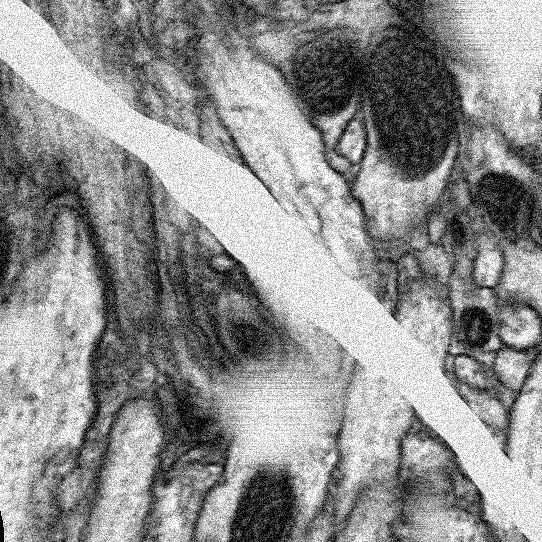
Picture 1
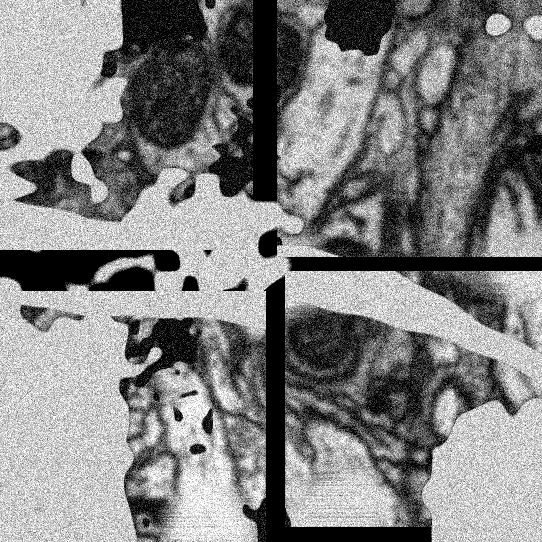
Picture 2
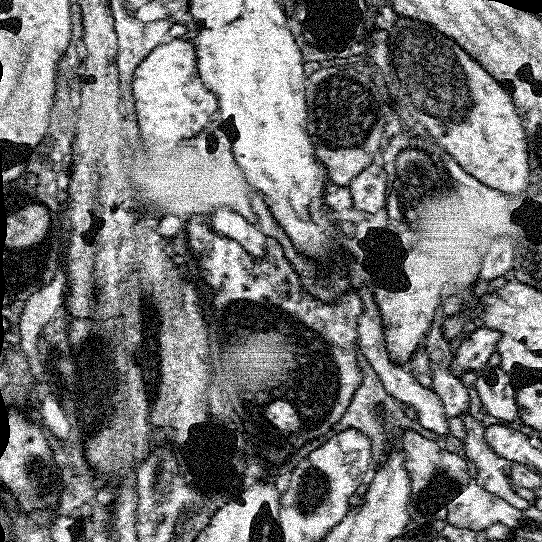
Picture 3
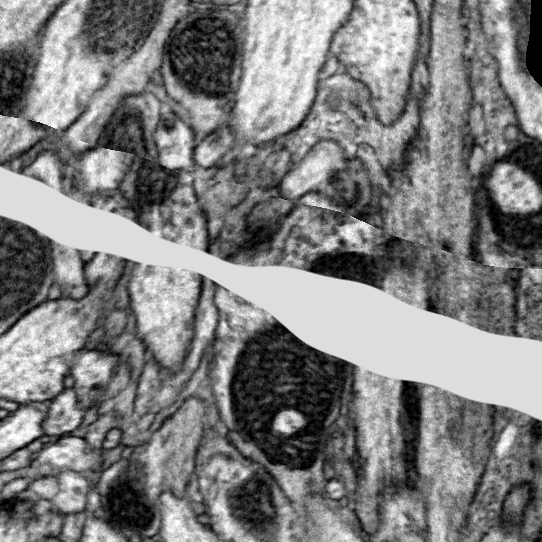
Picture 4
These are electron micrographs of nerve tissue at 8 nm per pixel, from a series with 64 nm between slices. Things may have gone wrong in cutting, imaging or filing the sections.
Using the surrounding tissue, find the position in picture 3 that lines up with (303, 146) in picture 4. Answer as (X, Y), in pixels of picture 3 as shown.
(244, 202)

